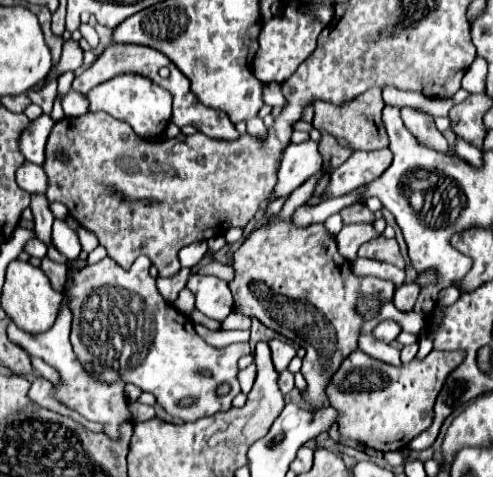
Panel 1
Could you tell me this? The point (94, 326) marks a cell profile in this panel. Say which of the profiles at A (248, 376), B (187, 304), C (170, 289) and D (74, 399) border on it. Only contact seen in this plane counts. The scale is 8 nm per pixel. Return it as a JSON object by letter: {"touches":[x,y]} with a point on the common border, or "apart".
{"A":{"touches":[238,381]},"B":{"touches":[179,310]},"C":{"touches":[161,294]},"D":{"touches":[74,351]}}

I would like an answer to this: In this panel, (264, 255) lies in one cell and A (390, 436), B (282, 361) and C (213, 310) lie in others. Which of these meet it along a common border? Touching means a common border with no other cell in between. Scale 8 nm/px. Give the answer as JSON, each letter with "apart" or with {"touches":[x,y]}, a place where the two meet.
{"A":{"touches":[335,373]},"B":{"touches":[289,341]},"C":{"touches":[231,295]}}

